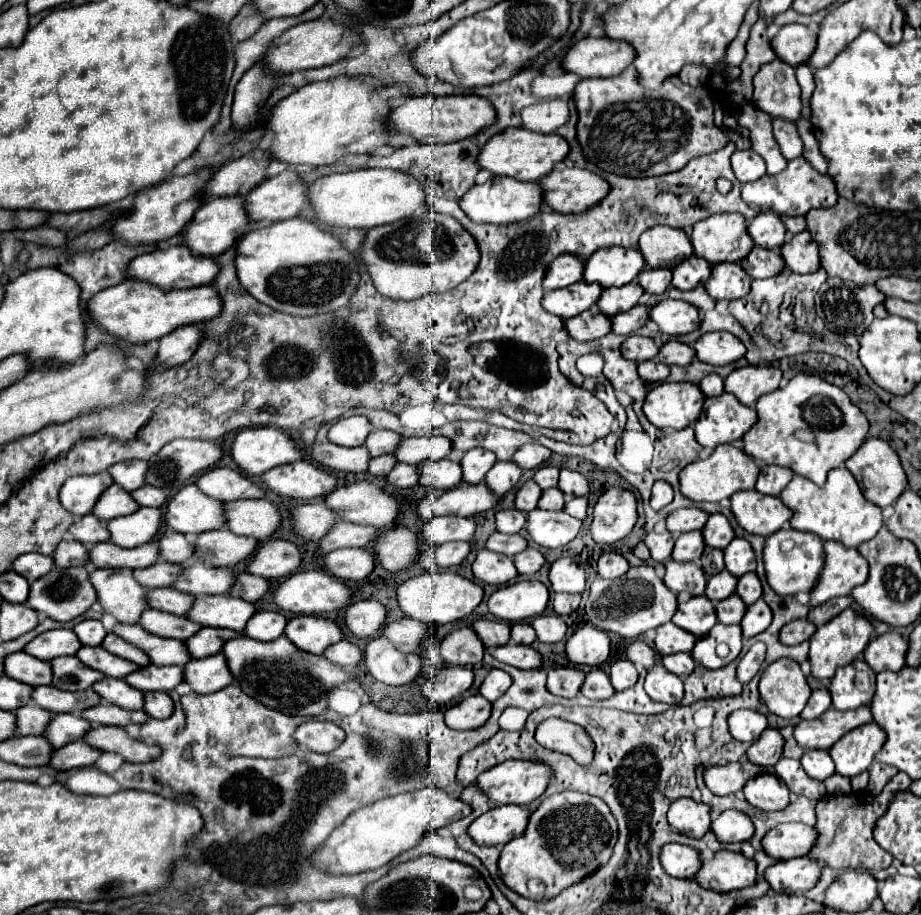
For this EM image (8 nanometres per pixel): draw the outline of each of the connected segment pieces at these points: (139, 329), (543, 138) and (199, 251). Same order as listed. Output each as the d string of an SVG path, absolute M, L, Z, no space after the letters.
M123 280L117 286L97 292L87 302L87 312L91 320L99 324L105 332L127 344L145 344L151 340L159 340L179 326L207 322L218 316L221 310L222 300L211 285L163 292L151 284L137 280Z
M507 128L491 136L477 154L477 166L489 170L493 176L509 176L515 180L539 182L547 176L557 162L561 162L569 152L569 144L557 134L537 134L525 128Z
M237 196L211 198L197 208L193 220L183 230L185 246L191 252L195 252L195 256L221 256L221 252L229 250L235 244L237 230L249 222L245 216L247 212L243 210L243 198L237 198Z

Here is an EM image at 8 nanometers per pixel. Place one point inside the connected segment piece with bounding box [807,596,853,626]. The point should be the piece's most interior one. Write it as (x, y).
(819, 615)

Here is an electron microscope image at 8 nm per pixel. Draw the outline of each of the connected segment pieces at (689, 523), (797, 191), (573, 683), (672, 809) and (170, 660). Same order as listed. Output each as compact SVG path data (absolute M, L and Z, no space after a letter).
M683 508L683 510L675 510L667 516L667 530L673 536L679 536L683 532L691 532L691 530L701 530L707 522L709 514L699 510L699 508Z
M801 156L797 160L791 160L787 164L787 168L777 176L763 176L761 180L743 184L741 198L745 200L745 204L749 204L753 208L759 208L761 212L769 210L769 212L775 212L779 216L781 214L785 214L785 216L803 216L811 208L833 206L839 196L837 196L837 188L833 184L833 178L813 170L809 166L809 162Z
M555 668L547 674L547 688L551 694L561 698L573 698L585 680L585 672L575 668Z
M679 798L669 806L667 822L673 832L685 834L689 838L701 838L711 826L709 806L691 798Z
M115 624L113 634L121 636L123 640L141 648L149 656L149 660L157 666L171 666L171 664L183 666L191 660L189 652L185 650L185 644L181 640L171 640L171 638L161 638L161 636L149 634L139 624L133 624L133 626Z

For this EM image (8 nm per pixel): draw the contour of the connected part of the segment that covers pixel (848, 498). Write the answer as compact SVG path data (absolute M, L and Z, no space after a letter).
M845 466L831 470L823 488L809 482L807 478L793 476L793 480L781 492L781 500L793 512L793 518L789 520L791 528L817 534L821 540L841 542L845 548L857 548L865 540L873 538L883 526L881 508L865 500L859 490L859 484Z

